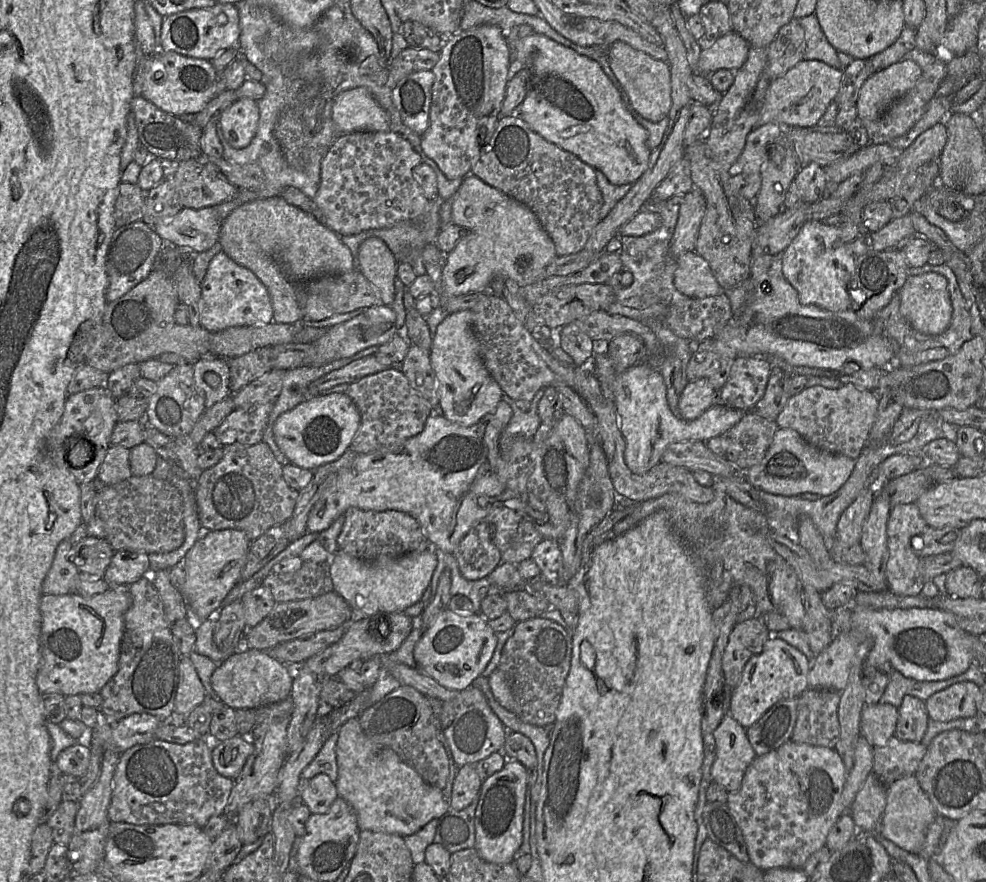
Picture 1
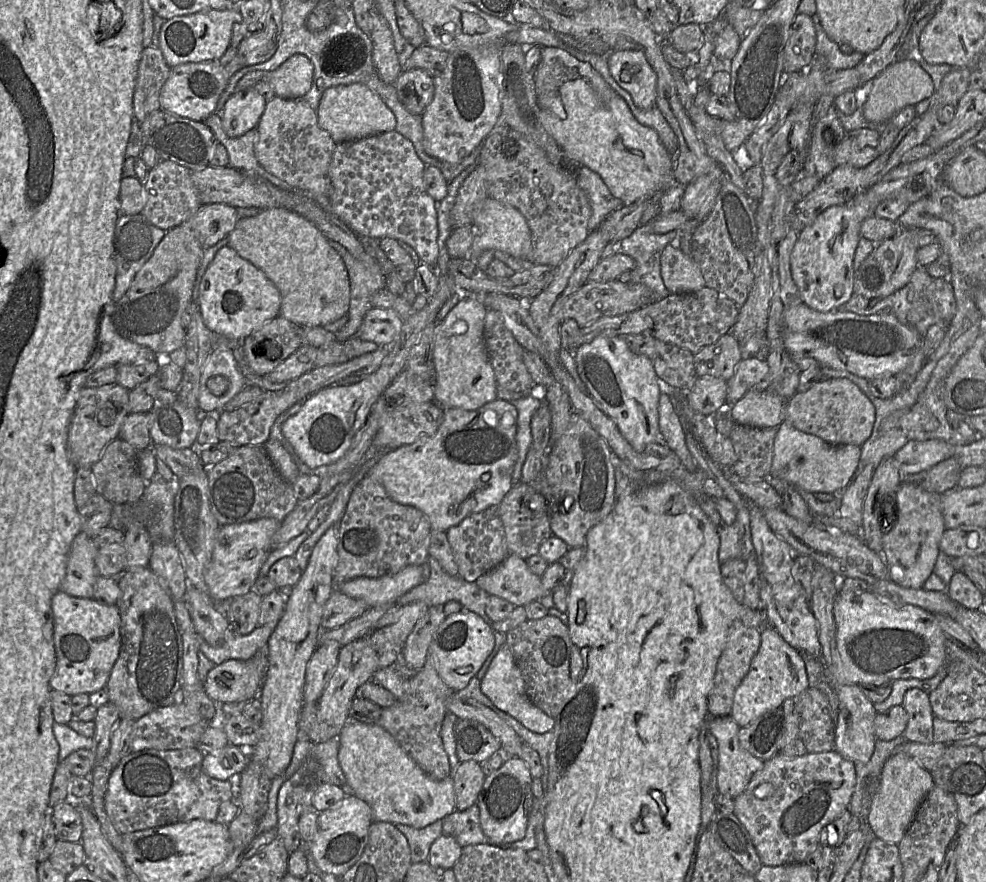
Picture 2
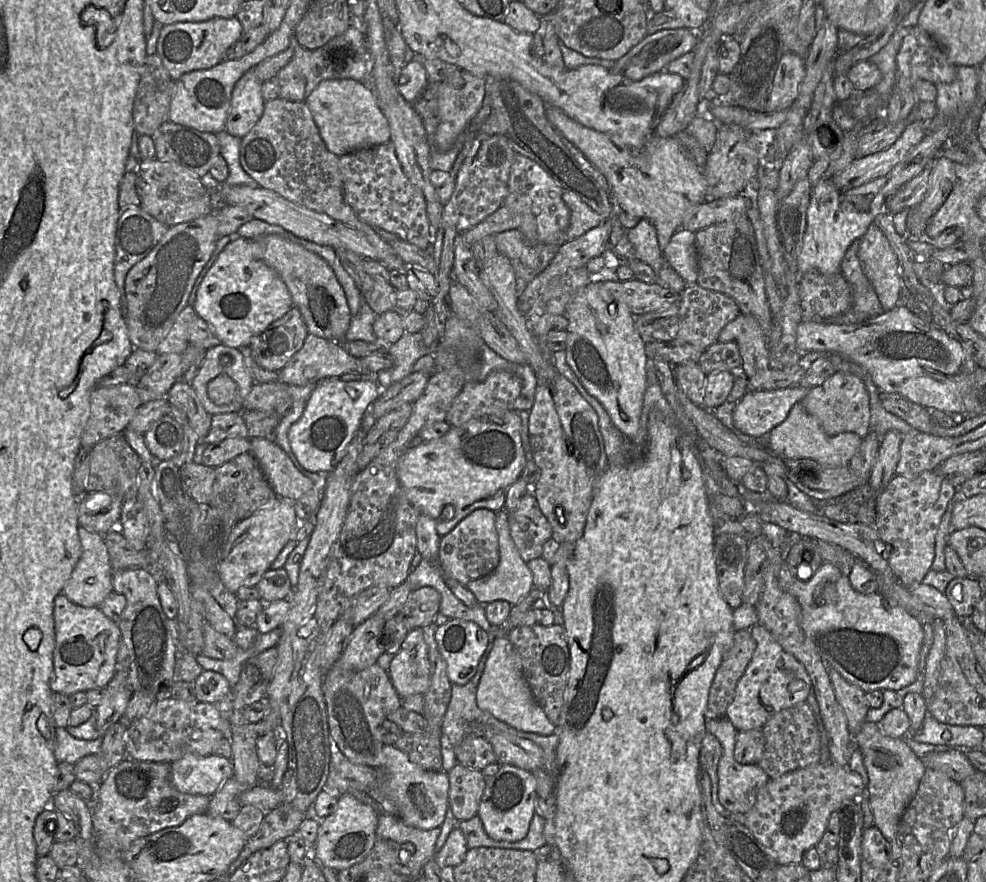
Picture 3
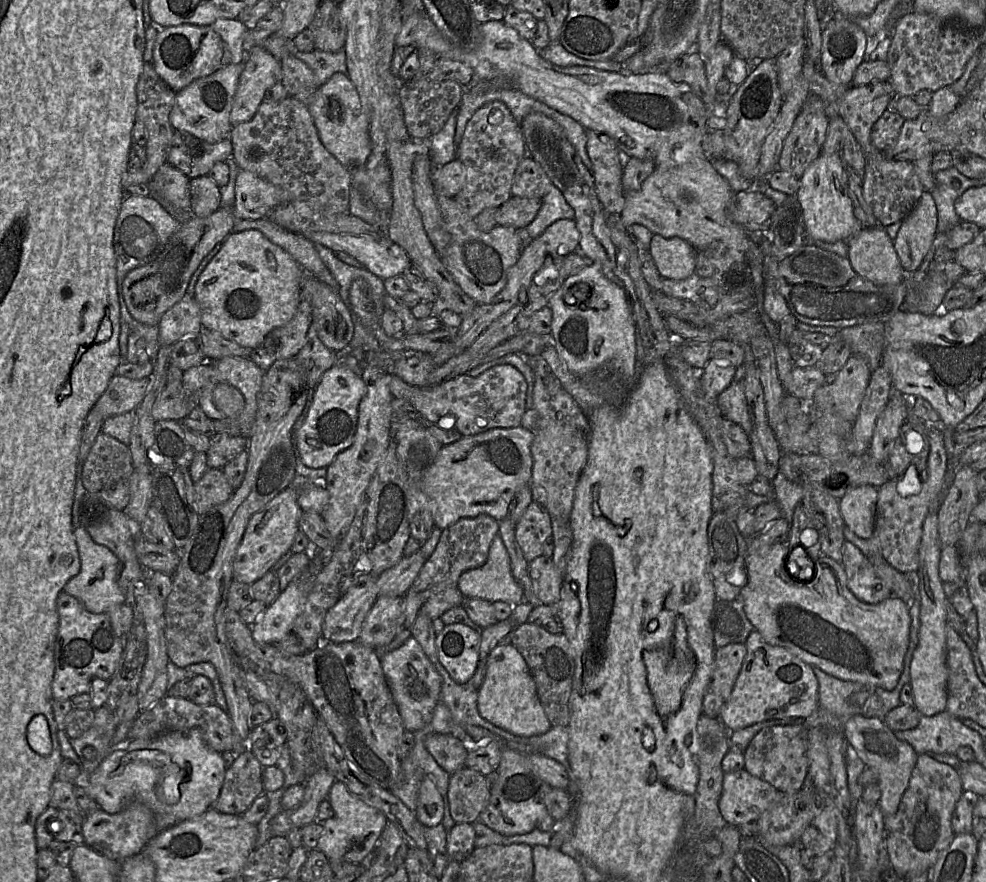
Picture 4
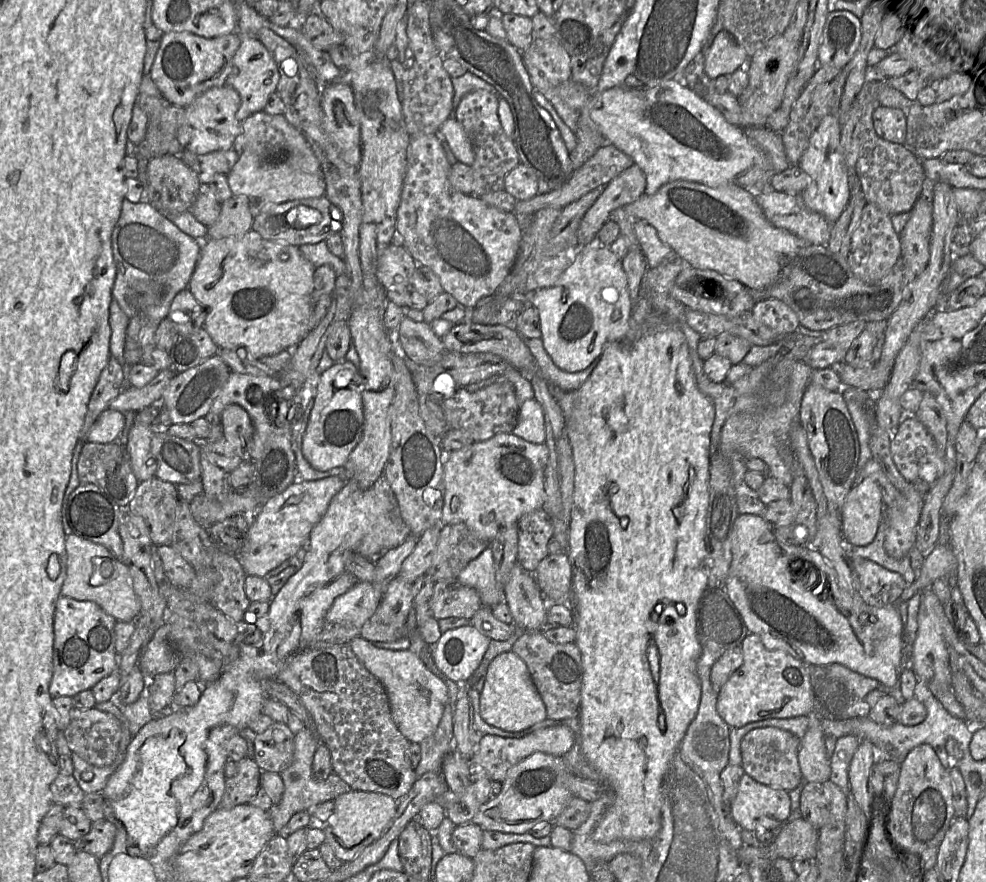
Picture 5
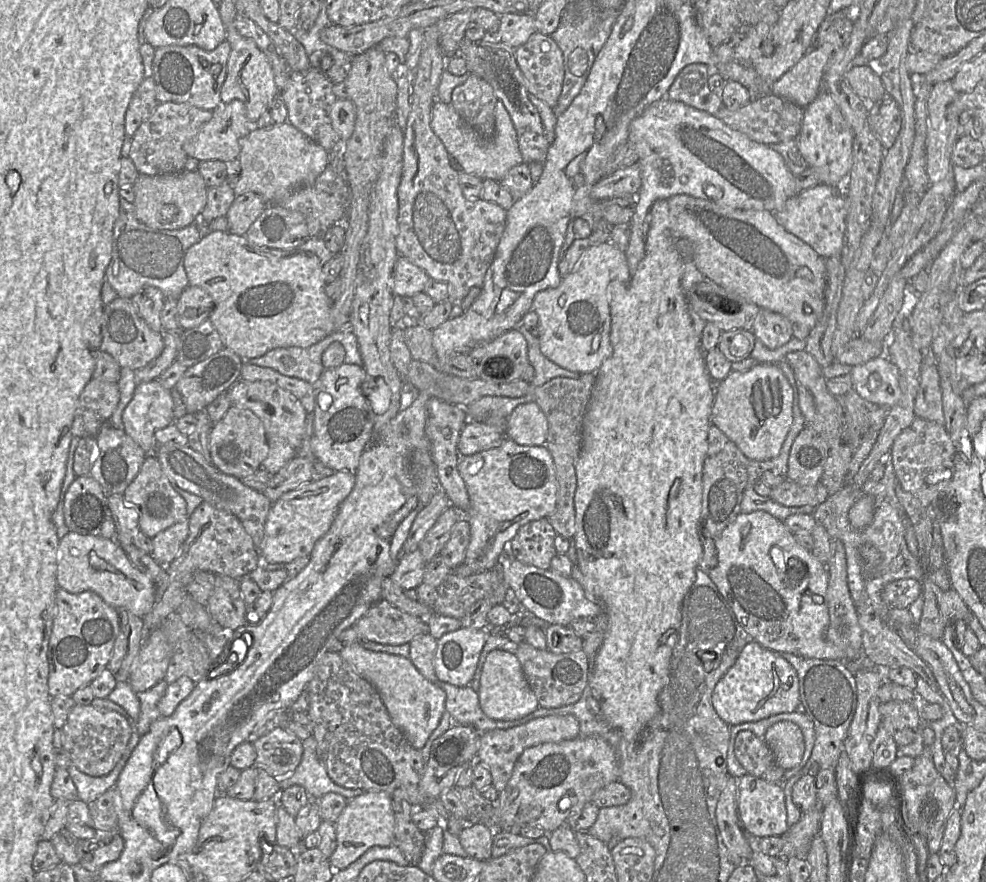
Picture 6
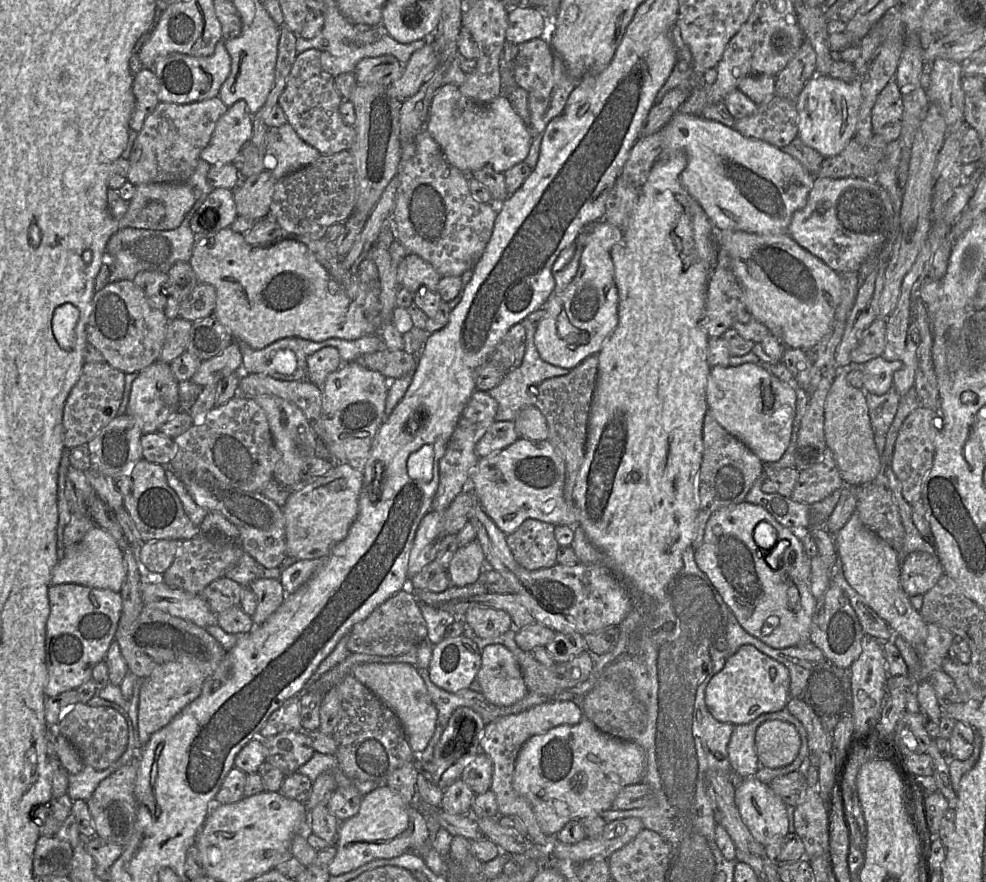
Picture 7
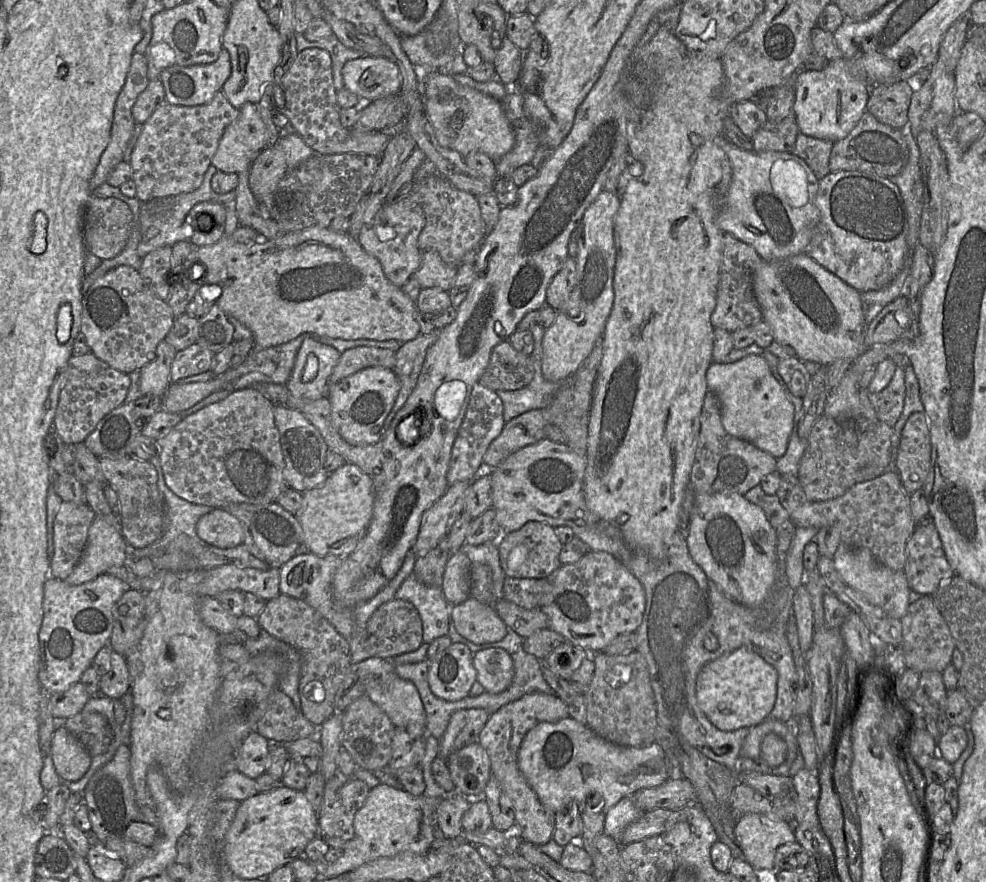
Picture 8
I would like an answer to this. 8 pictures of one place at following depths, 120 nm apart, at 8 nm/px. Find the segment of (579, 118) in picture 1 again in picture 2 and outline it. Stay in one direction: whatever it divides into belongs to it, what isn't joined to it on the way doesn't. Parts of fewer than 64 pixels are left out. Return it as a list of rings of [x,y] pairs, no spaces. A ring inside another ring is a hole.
[[[542,46],[541,60],[534,75],[539,120],[544,129],[573,159],[598,173],[612,195],[629,206],[676,183],[671,154],[651,127],[640,124],[626,101],[588,62],[580,61],[559,47]]]

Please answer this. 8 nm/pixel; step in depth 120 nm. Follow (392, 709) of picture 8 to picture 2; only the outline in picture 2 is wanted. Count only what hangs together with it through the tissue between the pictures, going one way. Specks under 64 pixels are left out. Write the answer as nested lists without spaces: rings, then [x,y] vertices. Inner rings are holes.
[[[434,605],[418,620],[403,648],[409,669],[419,672],[424,667],[433,635],[445,618],[444,605]]]

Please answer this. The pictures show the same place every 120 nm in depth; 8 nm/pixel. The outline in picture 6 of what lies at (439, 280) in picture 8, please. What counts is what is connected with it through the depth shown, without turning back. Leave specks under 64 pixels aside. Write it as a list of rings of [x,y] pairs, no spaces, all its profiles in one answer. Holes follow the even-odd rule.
[[[398,256],[392,274],[391,288],[394,295],[413,297],[423,292],[430,277],[404,256]]]

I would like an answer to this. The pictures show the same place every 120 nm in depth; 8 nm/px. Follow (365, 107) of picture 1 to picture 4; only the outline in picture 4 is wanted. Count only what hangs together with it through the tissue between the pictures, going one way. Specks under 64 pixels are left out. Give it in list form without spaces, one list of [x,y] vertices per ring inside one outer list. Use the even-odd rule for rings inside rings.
[[[335,73],[306,103],[324,147],[350,171],[364,165],[371,155],[369,118],[349,77]]]

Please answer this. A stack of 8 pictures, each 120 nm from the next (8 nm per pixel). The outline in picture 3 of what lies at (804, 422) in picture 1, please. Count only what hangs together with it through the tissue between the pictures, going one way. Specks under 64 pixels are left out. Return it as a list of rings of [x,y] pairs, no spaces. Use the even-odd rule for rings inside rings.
[[[843,371],[836,372],[822,384],[811,387],[800,403],[810,415],[819,421],[822,429],[829,436],[850,432],[864,438],[869,432],[871,416],[869,410],[869,395],[862,380],[851,373]]]

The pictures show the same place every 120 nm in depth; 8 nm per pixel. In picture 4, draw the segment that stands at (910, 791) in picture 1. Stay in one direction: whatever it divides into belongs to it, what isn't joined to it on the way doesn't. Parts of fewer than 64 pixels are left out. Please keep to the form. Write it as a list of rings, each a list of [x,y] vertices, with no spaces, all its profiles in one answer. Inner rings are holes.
[[[862,713],[855,714],[844,722],[842,728],[846,731],[847,742],[855,748],[866,767],[870,767],[878,773],[877,783],[881,789],[879,807],[884,817],[896,813],[909,785],[918,754],[910,744],[897,739],[883,719],[878,717],[866,717]]]

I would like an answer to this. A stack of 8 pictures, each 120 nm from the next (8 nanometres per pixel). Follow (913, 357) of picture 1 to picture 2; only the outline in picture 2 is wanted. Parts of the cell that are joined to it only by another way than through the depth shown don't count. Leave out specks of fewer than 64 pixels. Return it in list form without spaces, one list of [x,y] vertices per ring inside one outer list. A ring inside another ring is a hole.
[[[918,266],[904,287],[887,297],[878,299],[874,305],[870,306],[868,299],[853,293],[844,305],[835,310],[853,312],[858,315],[875,315],[883,309],[890,309],[900,323],[916,329],[924,337],[929,326],[937,322],[950,324],[954,317],[956,300],[950,276],[934,279],[929,275],[927,268]]]

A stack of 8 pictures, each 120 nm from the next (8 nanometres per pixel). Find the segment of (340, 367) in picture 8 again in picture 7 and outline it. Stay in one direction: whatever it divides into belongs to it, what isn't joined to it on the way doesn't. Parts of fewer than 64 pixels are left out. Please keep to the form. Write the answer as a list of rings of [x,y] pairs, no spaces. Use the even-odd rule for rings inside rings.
[[[380,349],[360,356],[355,362],[381,373],[389,381],[392,381],[414,372],[417,366],[417,357],[404,350],[390,351]]]

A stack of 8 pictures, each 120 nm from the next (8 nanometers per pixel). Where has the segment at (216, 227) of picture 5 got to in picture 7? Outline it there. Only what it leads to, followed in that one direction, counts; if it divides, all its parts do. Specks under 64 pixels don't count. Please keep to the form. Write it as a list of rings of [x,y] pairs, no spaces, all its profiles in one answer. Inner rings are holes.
[[[269,171],[241,179],[233,190],[238,216],[259,220],[269,214],[270,204],[276,185]]]

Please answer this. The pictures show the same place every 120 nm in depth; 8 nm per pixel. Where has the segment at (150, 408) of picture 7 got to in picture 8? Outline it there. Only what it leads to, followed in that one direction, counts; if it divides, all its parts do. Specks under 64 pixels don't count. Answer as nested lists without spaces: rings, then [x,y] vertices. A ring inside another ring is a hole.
[[[161,341],[154,358],[140,369],[140,391],[142,396],[152,394],[162,397],[170,386],[172,362],[177,351],[166,341]]]

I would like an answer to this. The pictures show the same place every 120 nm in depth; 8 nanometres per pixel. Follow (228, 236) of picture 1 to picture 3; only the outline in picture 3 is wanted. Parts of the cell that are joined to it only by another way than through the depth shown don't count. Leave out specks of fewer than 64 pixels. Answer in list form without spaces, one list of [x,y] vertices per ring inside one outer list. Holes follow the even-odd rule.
[[[276,234],[251,239],[250,249],[254,257],[264,261],[283,280],[291,294],[293,307],[299,309],[310,334],[337,343],[345,339],[352,315],[342,286],[323,258]]]

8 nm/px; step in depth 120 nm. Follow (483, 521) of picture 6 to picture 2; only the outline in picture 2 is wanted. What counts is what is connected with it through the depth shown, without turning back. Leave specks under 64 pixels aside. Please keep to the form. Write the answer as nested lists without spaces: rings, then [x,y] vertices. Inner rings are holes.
[[[498,398],[476,410],[442,410],[443,421],[434,434],[420,437],[415,442],[393,451],[380,453],[367,475],[379,482],[393,501],[413,506],[427,515],[432,530],[446,532],[471,513],[499,506],[511,489],[512,474],[518,458],[518,410],[511,402]]]

